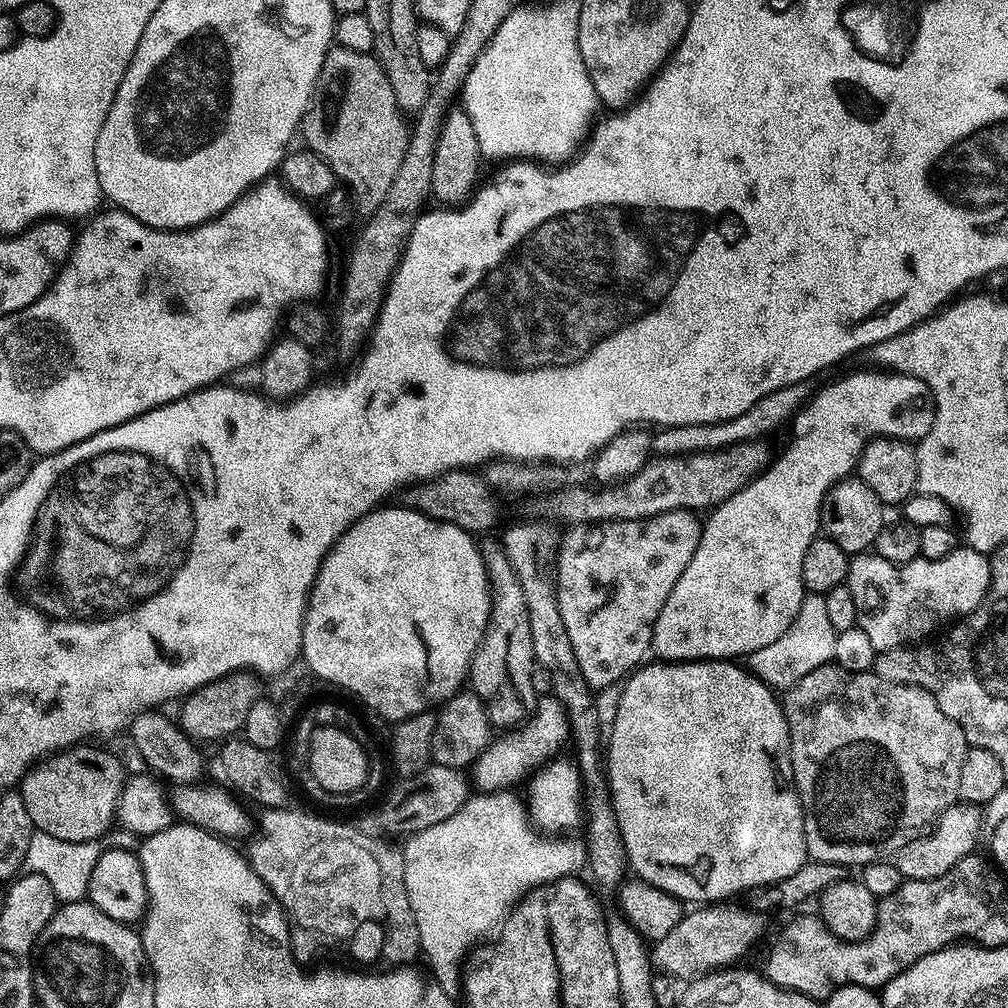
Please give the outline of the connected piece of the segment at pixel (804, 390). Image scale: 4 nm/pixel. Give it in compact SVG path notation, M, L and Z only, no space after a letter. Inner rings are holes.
M807 383L791 384L782 390L774 390L774 394L766 394L746 414L738 414L738 418L730 418L721 424L699 424L698 426L680 426L678 428L659 429L651 437L651 451L657 457L687 457L689 454L718 452L735 444L746 444L759 441L760 436L772 432L783 420L789 421L809 399L810 388Z

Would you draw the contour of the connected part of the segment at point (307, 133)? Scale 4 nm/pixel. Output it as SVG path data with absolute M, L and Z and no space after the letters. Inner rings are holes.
M333 46L328 49L326 58L322 62L322 70L316 79L316 89L312 92L312 102L308 105L308 111L304 114L302 121L302 136L304 132L304 140L307 151L312 152L315 156L320 156L326 162L326 166L330 166L330 170L336 176L337 181L350 193L350 199L357 213L371 214L378 210L378 206L382 202L382 198L387 197L390 186L394 183L395 174L399 167L402 166L402 160L407 154L408 140L410 137L410 124L406 119L404 109L400 108L398 98L394 98L394 89L390 86L390 78L386 78L386 70L382 70L379 60L376 59L372 52L359 52L358 50L346 50L339 46Z

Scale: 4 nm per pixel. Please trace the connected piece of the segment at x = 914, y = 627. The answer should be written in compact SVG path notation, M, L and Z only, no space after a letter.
M957 546L946 558L917 558L905 564L891 564L875 554L853 555L848 561L846 583L858 605L856 627L870 637L877 653L882 653L927 641L935 628L943 629L970 615L988 595L991 581L989 557Z

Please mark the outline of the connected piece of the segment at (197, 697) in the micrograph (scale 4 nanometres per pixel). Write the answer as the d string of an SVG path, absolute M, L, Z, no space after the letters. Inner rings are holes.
M245 670L233 672L229 676L202 686L196 692L183 697L179 705L181 706L180 717L178 717L180 728L191 740L197 742L203 742L203 740L223 742L235 737L244 727L246 713L254 707L254 702L262 699L260 683L262 680L259 675Z

